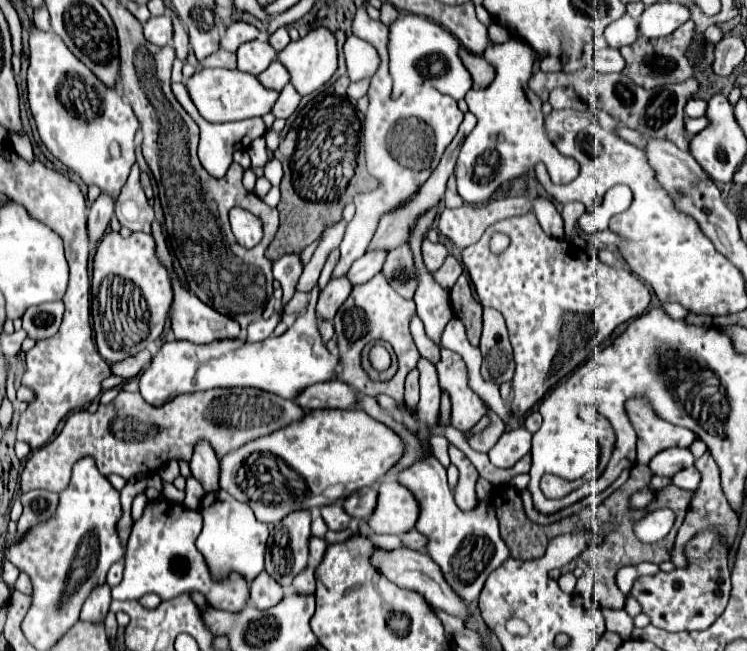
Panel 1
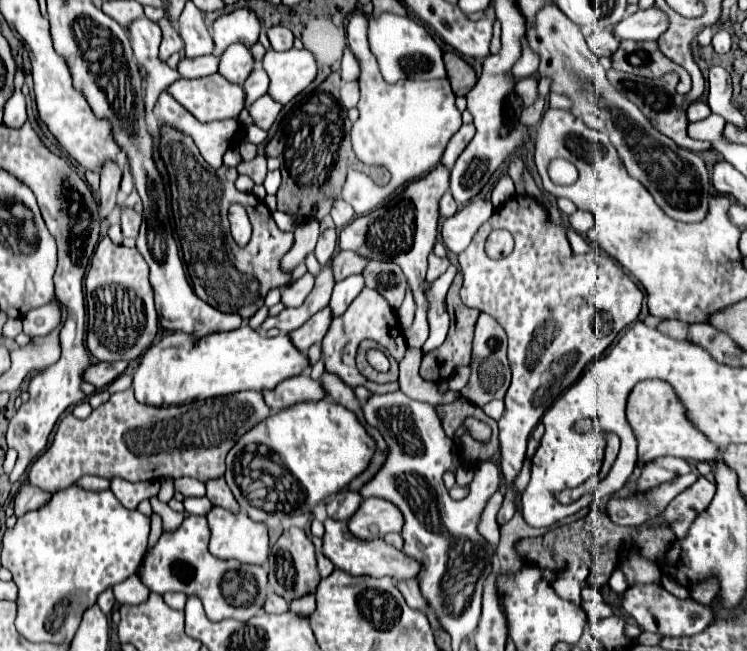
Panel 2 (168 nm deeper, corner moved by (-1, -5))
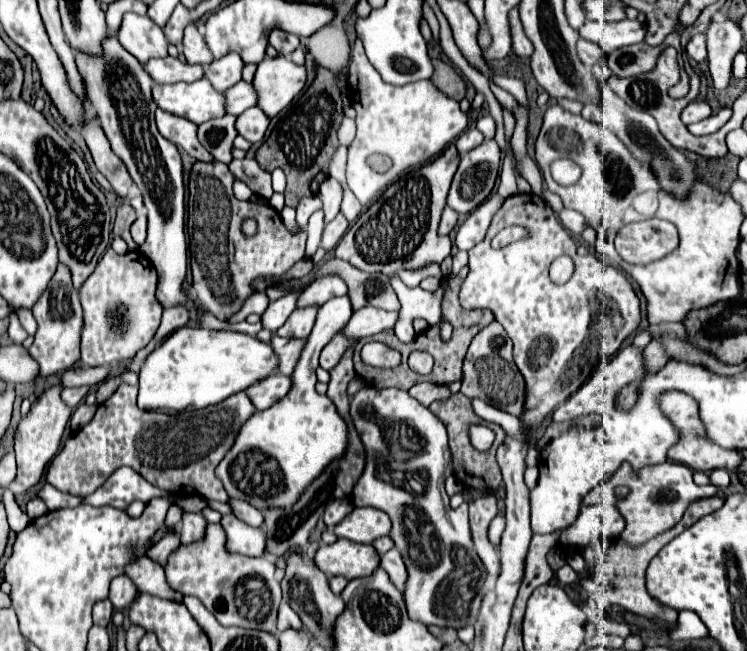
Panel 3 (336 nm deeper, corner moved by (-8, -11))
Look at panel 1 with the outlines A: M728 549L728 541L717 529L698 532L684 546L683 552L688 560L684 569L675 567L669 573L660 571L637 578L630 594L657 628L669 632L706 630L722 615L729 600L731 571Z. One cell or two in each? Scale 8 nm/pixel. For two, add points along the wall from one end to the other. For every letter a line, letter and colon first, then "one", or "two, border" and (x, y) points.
A: one

